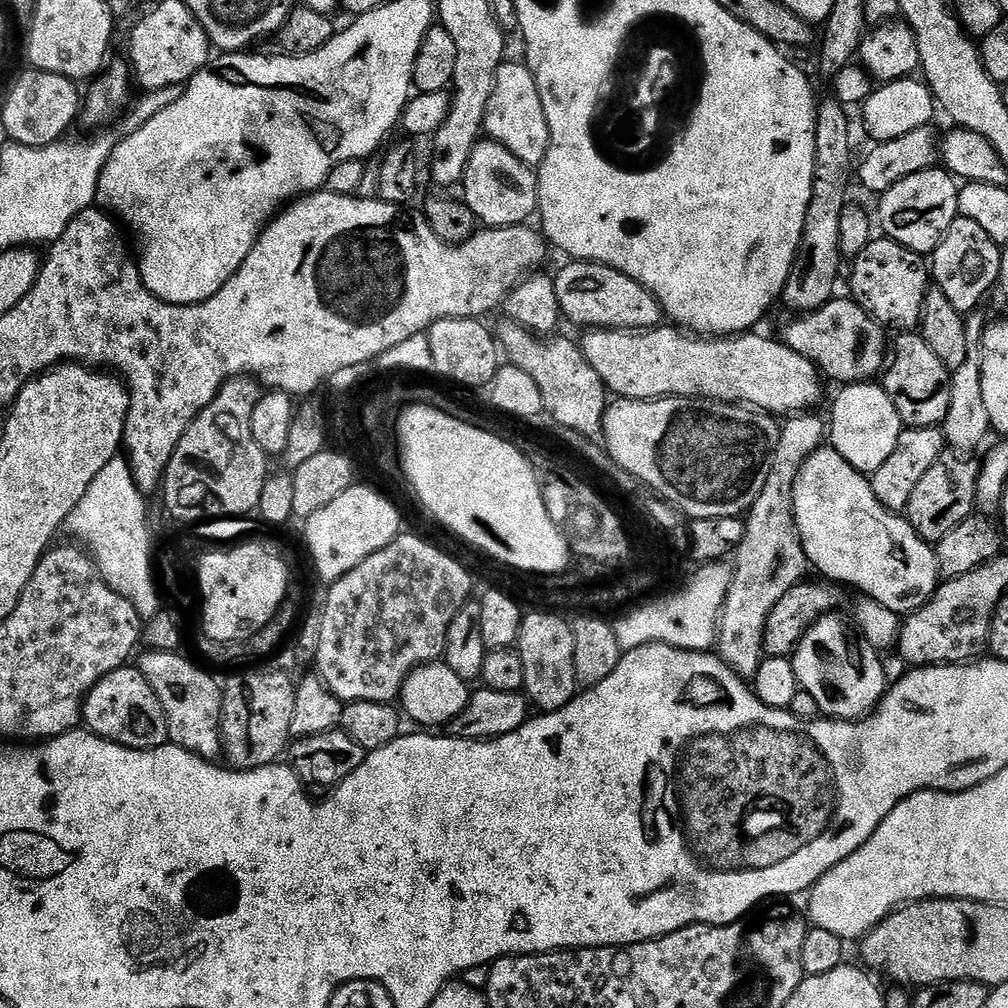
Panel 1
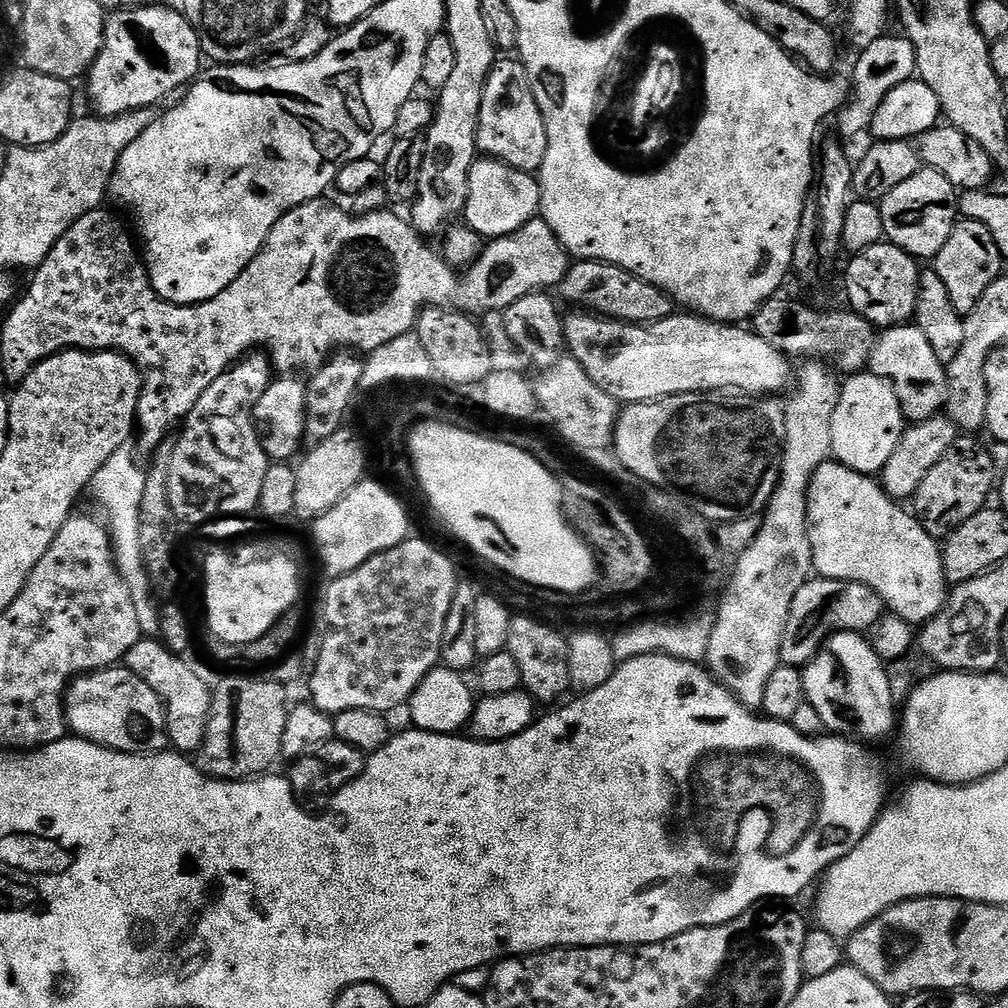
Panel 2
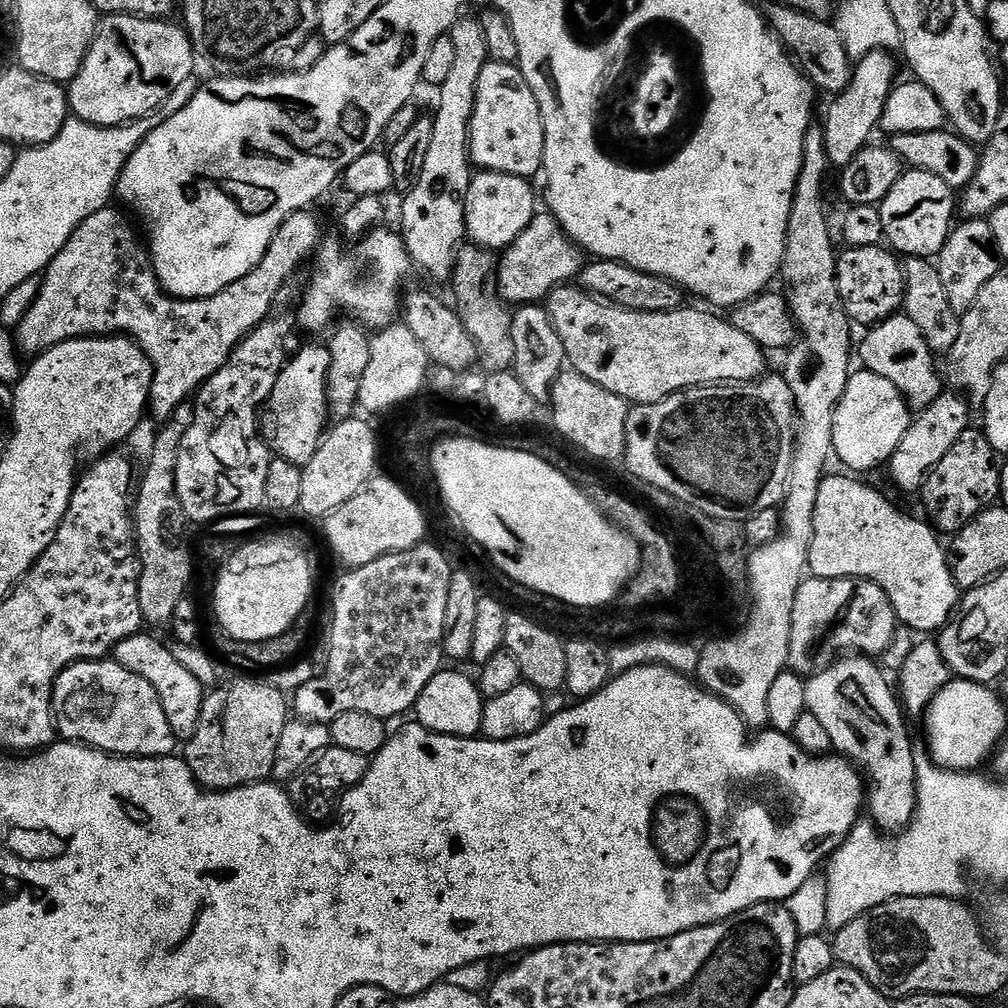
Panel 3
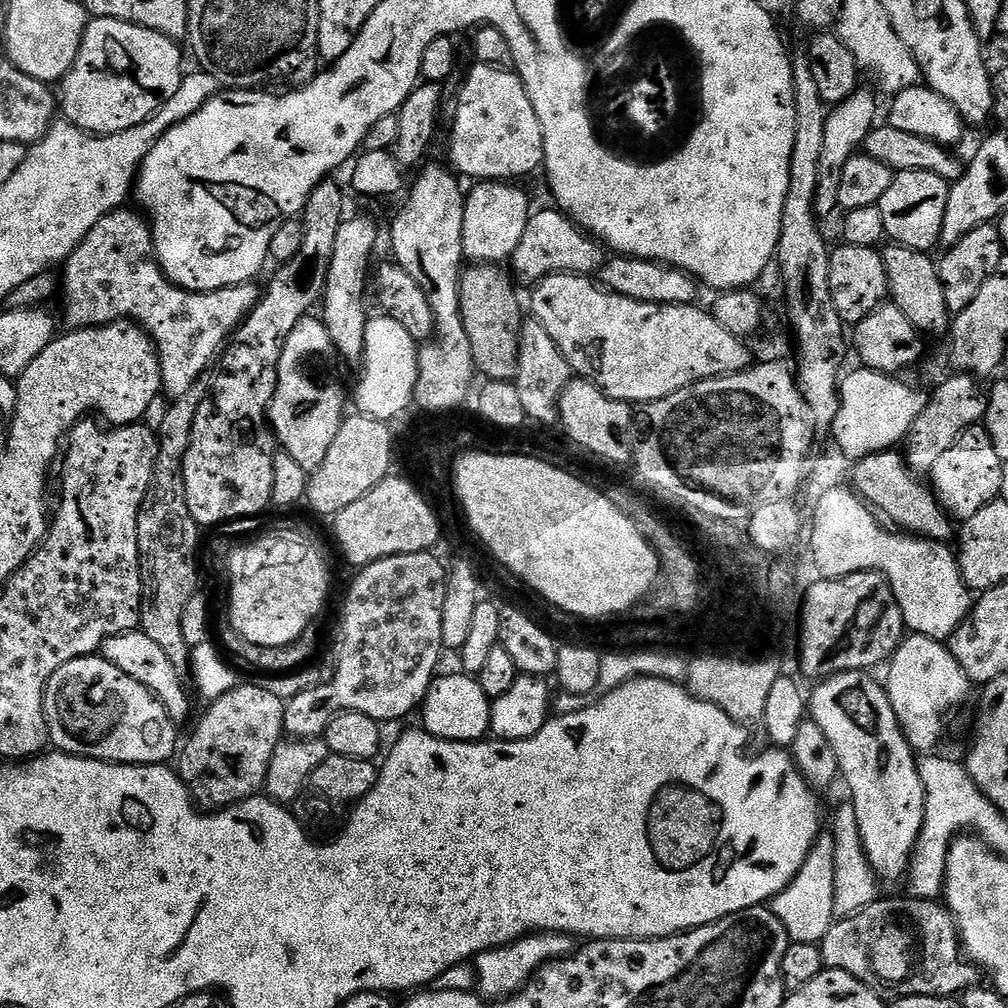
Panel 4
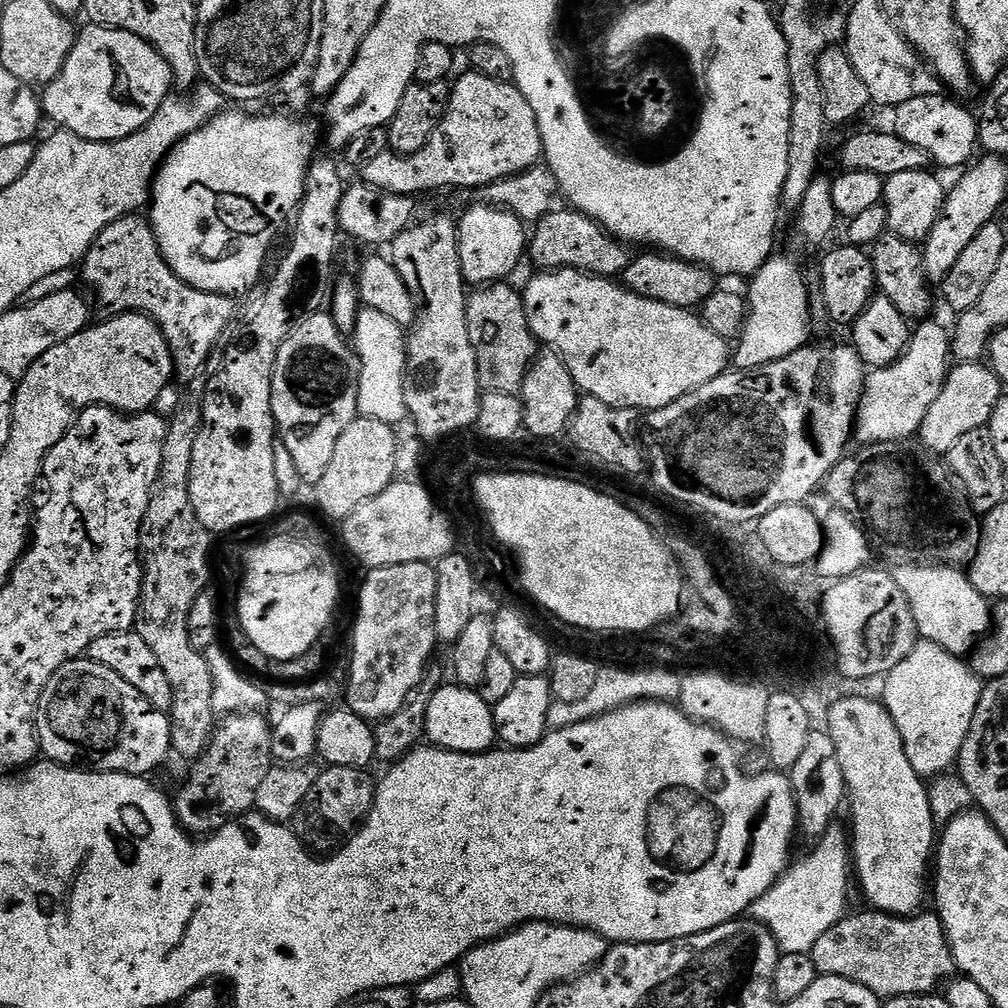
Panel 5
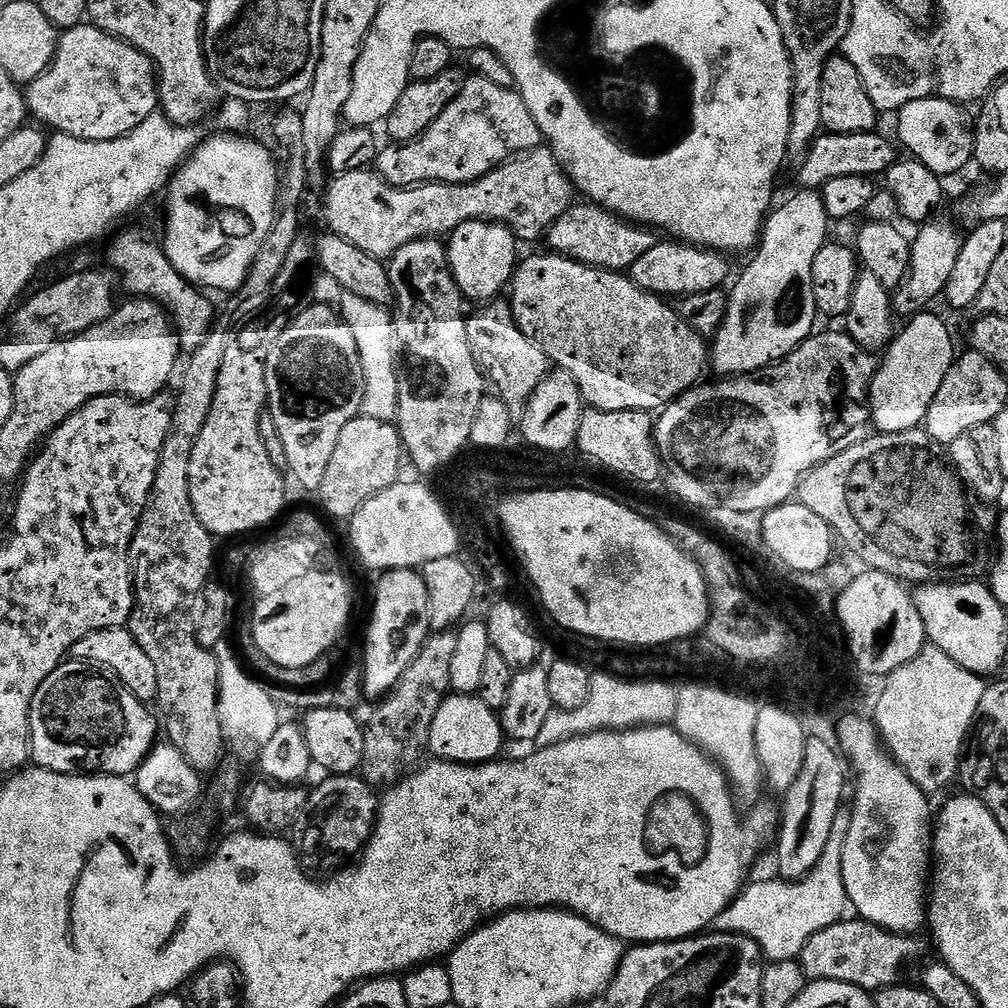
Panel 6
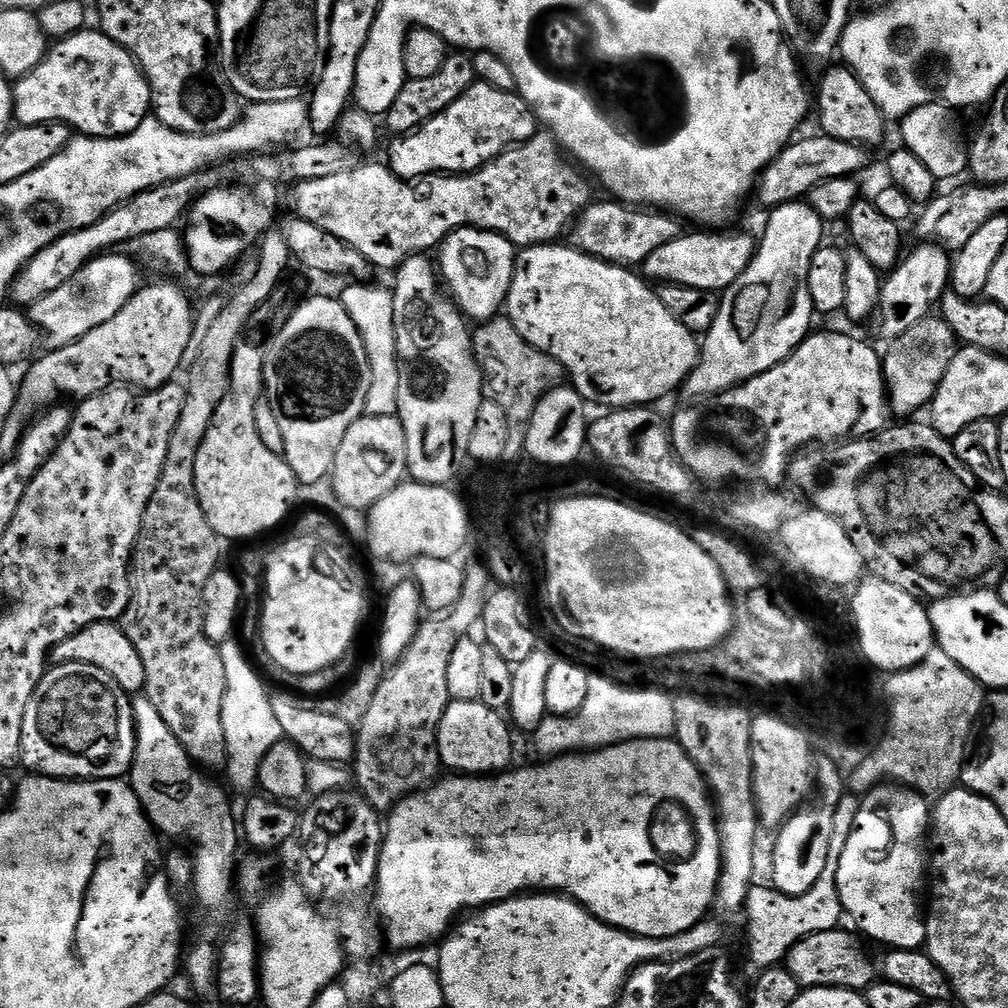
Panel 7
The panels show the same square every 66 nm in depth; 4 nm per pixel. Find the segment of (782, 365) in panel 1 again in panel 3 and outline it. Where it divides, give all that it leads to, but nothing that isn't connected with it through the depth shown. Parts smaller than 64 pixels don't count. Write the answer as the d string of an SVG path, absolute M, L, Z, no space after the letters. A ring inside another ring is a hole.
M561 286L552 291L546 301L546 307L550 318L554 322L554 330L558 330L558 338L562 338L562 346L567 363L575 371L582 373L590 382L598 382L610 394L618 394L623 400L631 402L633 405L653 404L659 400L665 400L667 396L672 396L676 392L682 392L686 388L703 388L714 384L741 384L747 380L759 380L764 368L765 353L754 338L746 338L742 330L738 330L732 325L731 319L722 317L715 311L707 310L703 312L700 308L685 306L673 312L631 312L629 308L622 308L619 304L614 304L606 300L601 300L587 292L579 286Z

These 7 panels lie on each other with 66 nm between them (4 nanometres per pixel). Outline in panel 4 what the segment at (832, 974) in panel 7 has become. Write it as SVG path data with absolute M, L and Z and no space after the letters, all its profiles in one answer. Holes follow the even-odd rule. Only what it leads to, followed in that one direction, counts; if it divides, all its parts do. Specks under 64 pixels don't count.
M878 898L873 904L866 906L866 910L853 916L837 919L835 923L832 923L829 932L819 942L825 969L842 970L858 978L858 982L862 982L872 992L876 992L889 1001L910 994L959 997L969 988L977 987L982 980L981 969L966 959L952 913L943 903L936 900L907 899Z

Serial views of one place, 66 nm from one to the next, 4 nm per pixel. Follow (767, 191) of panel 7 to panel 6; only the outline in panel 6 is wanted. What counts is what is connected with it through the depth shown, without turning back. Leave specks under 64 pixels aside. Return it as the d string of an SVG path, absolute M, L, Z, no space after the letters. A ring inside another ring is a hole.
M879 131L859 132L858 134L842 134L828 132L817 136L800 164L800 184L804 190L819 190L826 182L834 178L850 178L851 176L866 176L869 178L883 177L893 168L898 159L898 148L891 139L879 136Z

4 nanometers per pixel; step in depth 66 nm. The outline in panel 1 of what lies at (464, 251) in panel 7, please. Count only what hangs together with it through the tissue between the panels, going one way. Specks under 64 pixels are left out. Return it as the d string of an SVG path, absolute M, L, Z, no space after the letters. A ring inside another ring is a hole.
M482 138L470 154L468 169L464 172L463 203L476 215L477 221L486 228L505 228L523 224L533 219L540 203L540 182L537 173L522 163L506 146Z

